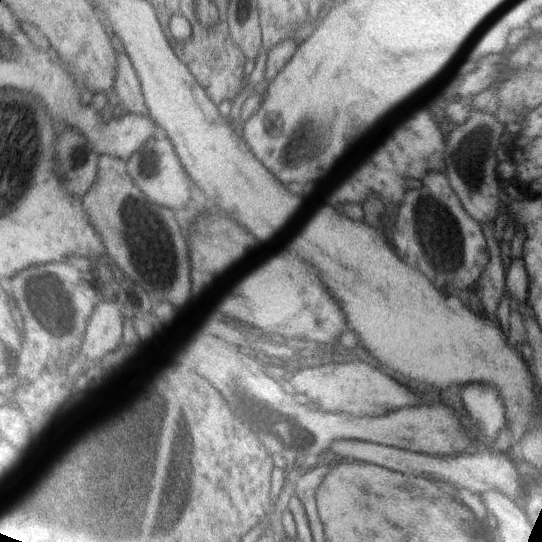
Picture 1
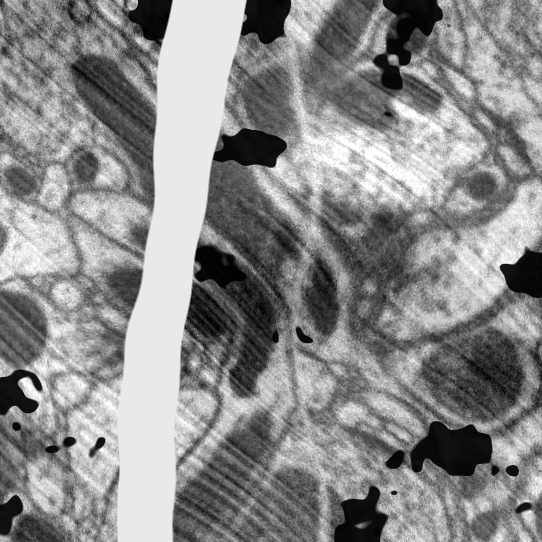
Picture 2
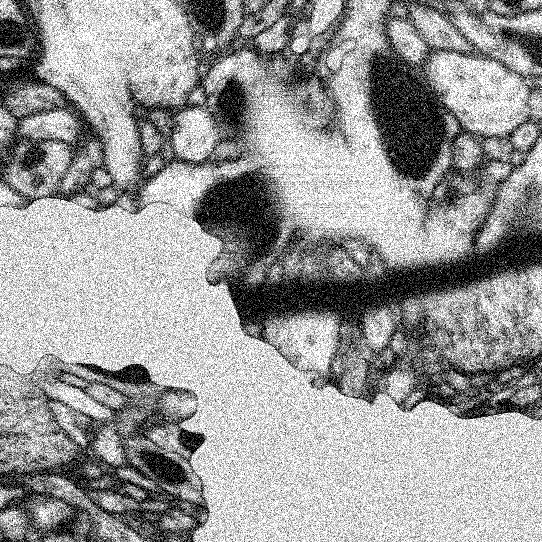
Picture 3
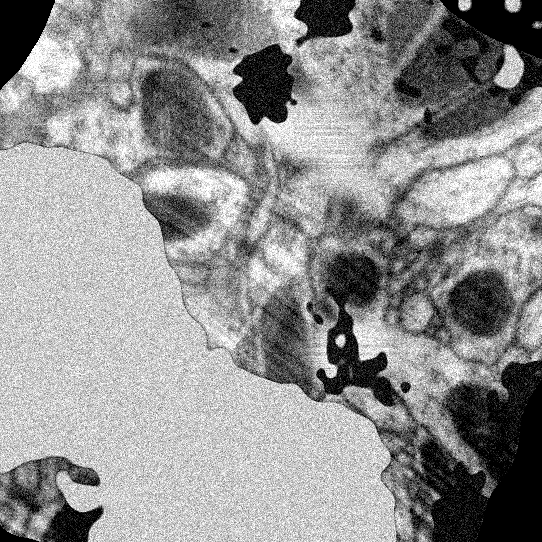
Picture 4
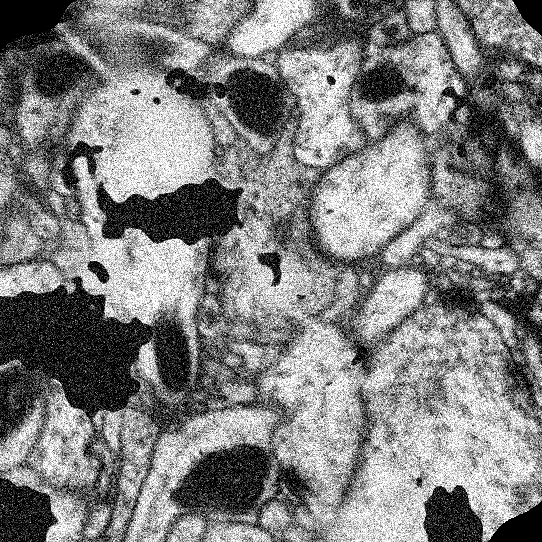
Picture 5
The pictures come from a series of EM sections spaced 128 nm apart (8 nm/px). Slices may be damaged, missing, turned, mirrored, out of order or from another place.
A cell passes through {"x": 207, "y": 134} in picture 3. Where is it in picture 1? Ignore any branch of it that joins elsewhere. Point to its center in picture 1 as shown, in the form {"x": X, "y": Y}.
{"x": 154, "y": 165}

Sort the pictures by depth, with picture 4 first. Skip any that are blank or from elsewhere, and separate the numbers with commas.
4, 2, 1, 3, 5

